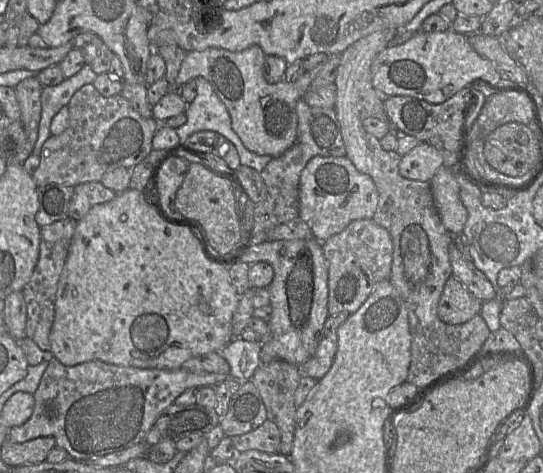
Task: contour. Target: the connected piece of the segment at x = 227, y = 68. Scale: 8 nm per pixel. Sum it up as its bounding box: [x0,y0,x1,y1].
[171,45,323,156]

